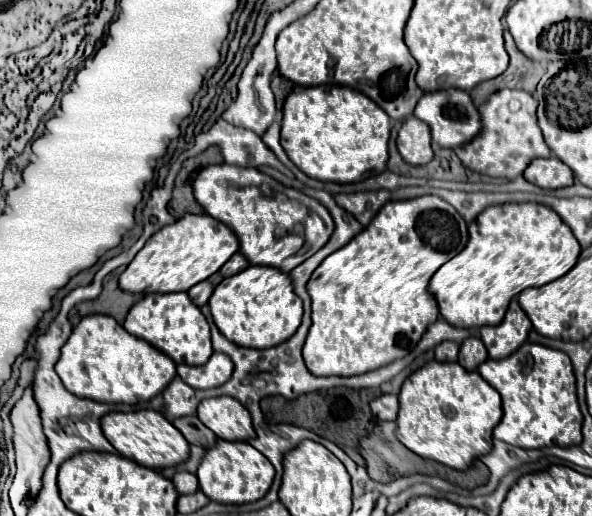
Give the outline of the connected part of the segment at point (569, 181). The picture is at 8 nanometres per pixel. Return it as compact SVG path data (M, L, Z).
M556 156L532 160L524 172L524 178L544 190L558 190L574 184L572 170L562 164Z

